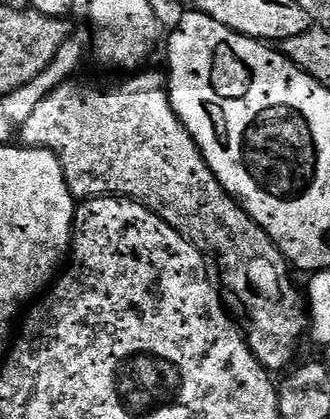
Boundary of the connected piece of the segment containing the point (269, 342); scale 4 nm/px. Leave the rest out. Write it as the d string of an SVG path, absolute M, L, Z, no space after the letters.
M141 69L135 73L129 74L121 83L108 83L103 87L100 83L76 83L77 81L69 81L58 85L48 94L42 102L34 109L34 113L30 113L30 117L26 117L26 121L19 124L18 127L18 139L19 142L25 147L44 147L48 151L52 151L57 157L58 161L62 165L64 170L64 176L66 177L66 185L70 189L72 198L77 201L83 201L86 199L94 199L101 195L114 195L117 197L123 197L125 199L133 199L135 203L140 203L143 207L153 211L159 219L166 221L166 225L170 225L176 232L182 237L186 237L186 241L190 241L197 247L204 258L208 260L209 264L214 268L215 274L220 274L219 282L224 282L223 290L228 290L227 298L232 298L231 306L233 308L240 307L237 311L234 311L235 318L238 320L243 332L248 337L248 344L252 346L252 351L256 355L256 359L262 366L267 367L269 372L277 373L276 371L283 372L285 368L289 366L288 362L296 355L296 346L304 339L304 331L309 330L310 318L309 308L306 306L305 296L298 288L292 284L292 279L288 276L290 272L290 264L287 259L284 258L284 254L276 248L276 242L269 237L256 224L253 219L244 211L244 208L237 203L236 198L233 195L228 195L226 189L222 189L222 185L218 181L218 177L214 177L214 173L210 169L210 165L206 165L204 160L204 154L200 152L200 147L194 141L194 137L189 133L187 129L182 125L182 121L174 113L172 108L172 102L168 96L168 81L163 70L160 71L148 71L149 69Z

